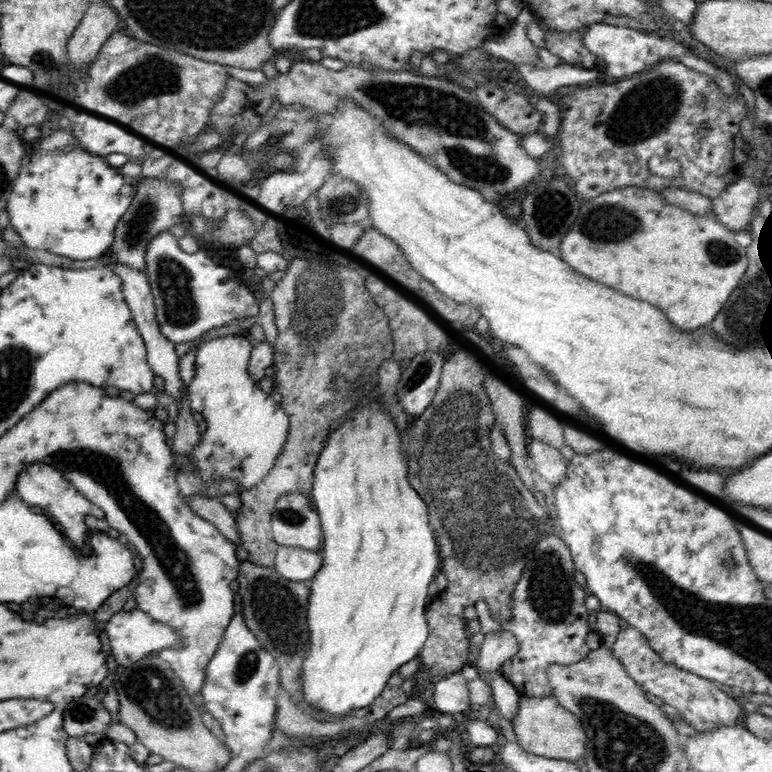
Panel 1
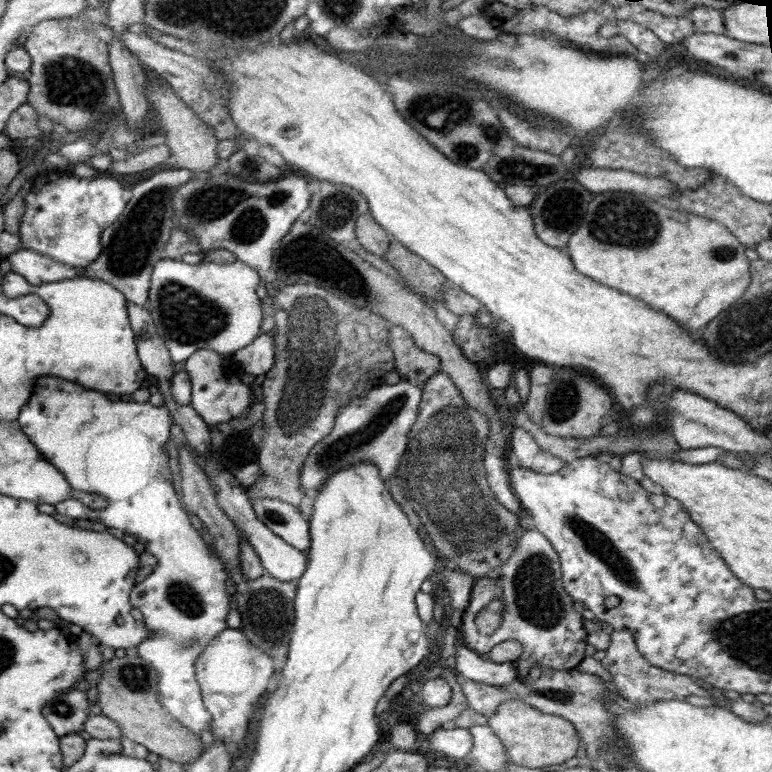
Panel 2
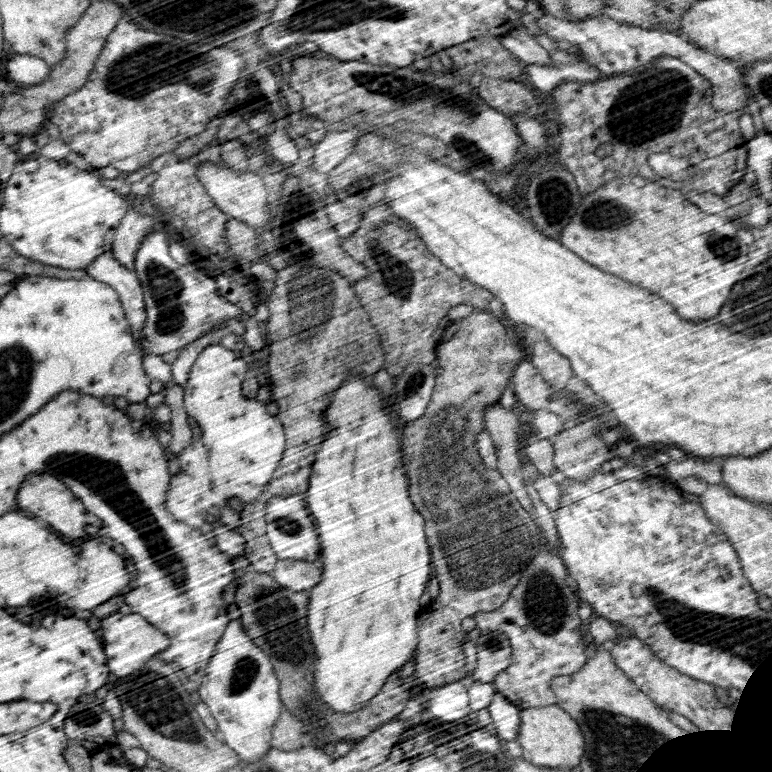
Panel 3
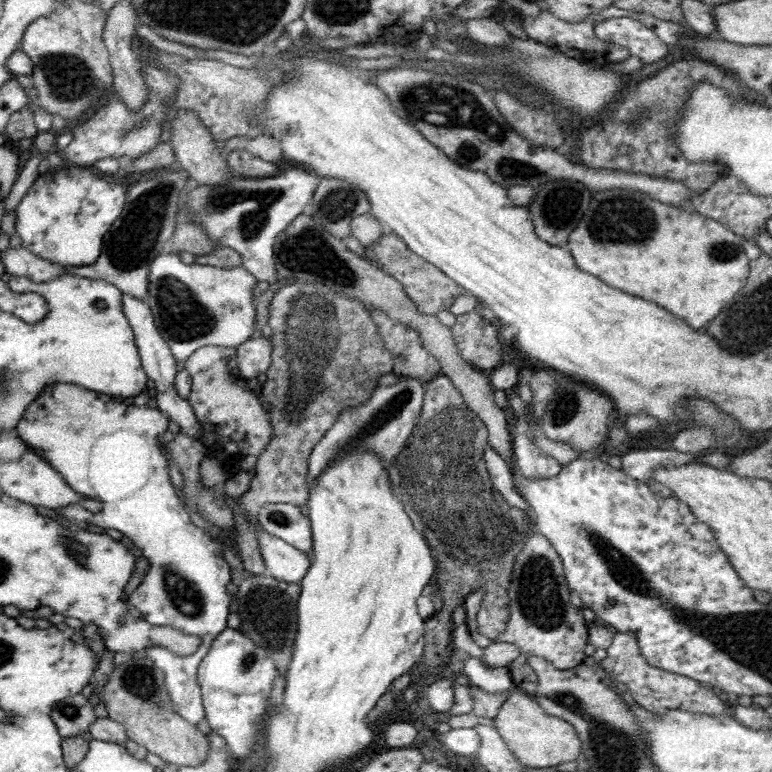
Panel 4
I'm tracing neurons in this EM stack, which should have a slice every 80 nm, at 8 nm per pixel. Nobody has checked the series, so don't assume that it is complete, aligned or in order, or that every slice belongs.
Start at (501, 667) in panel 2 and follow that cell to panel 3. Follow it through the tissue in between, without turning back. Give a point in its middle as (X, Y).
(507, 718)

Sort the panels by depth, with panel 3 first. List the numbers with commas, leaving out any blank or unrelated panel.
3, 1, 4, 2

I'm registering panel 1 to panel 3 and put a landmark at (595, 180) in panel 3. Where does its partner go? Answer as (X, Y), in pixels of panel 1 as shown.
(591, 187)

